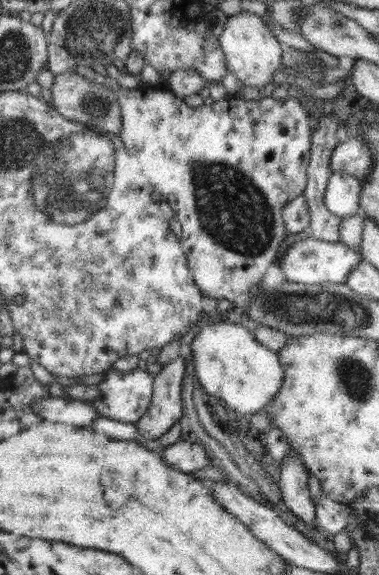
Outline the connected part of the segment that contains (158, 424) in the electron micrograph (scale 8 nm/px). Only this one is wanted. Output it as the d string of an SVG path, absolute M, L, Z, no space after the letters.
M179 355L177 359L162 365L155 375L148 410L136 422L139 431L136 441L141 445L146 440L157 440L174 424L183 420L181 391L185 367L186 361Z

